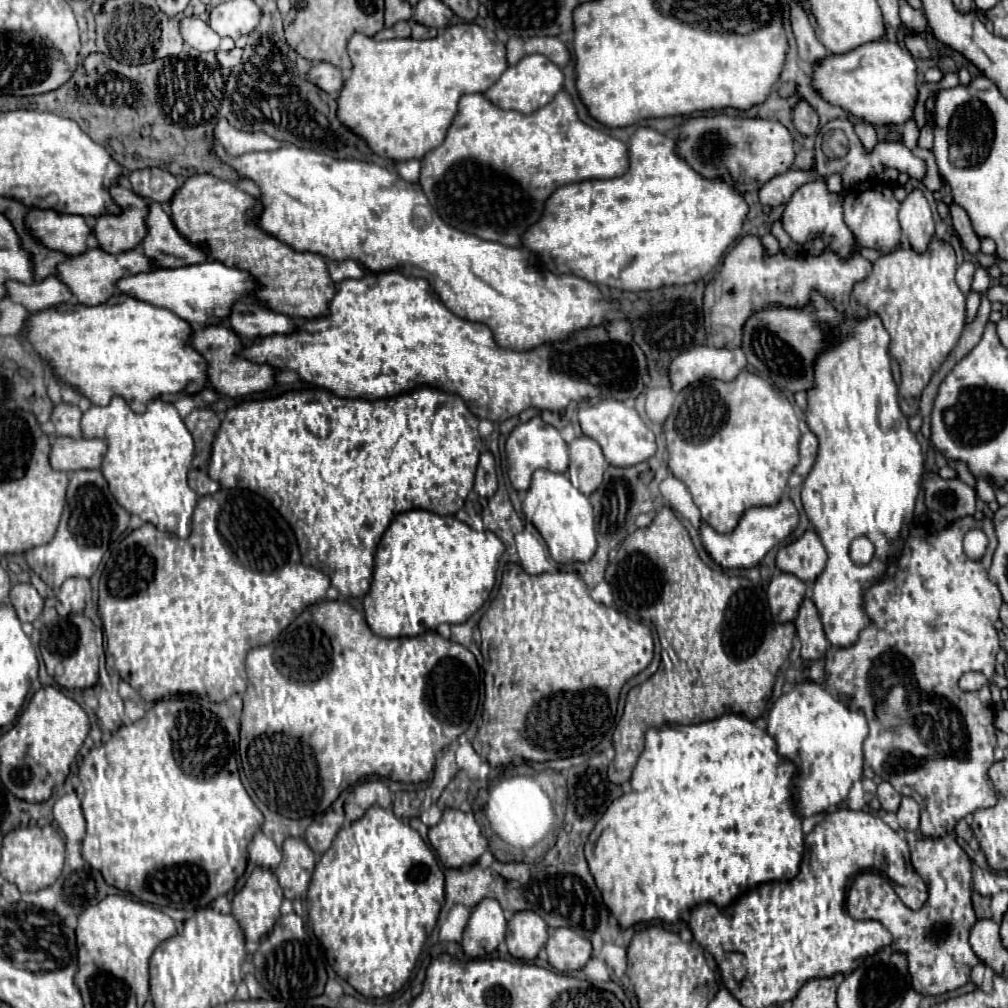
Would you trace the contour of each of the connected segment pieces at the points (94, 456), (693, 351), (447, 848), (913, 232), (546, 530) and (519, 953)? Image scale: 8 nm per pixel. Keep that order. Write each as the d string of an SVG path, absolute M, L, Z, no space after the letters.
M57 437L51 449L51 467L57 471L99 469L107 453L103 439L71 439Z
M697 345L673 359L669 367L669 377L673 383L673 391L681 391L689 383L699 381L703 377L721 381L735 379L745 367L747 359L741 349L711 349L709 345Z
M447 807L441 821L429 829L429 843L445 867L473 865L487 851L487 841L481 837L473 813L451 807Z
M911 191L899 209L899 223L911 249L925 253L927 245L935 239L935 223L929 203L921 191Z
M547 469L535 471L531 487L523 499L523 513L545 539L555 563L567 565L577 561L589 561L593 557L597 549L593 529L593 507L589 499L571 485L565 473L551 473Z
M519 911L507 923L505 943L515 959L535 959L545 947L549 933L545 921L533 911Z

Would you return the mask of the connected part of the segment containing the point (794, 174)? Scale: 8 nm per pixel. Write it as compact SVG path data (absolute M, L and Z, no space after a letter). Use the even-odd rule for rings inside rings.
M789 169L787 173L781 173L773 177L769 183L765 183L759 191L759 201L769 207L783 205L791 199L791 195L805 183L817 179L815 171L801 171L801 169Z

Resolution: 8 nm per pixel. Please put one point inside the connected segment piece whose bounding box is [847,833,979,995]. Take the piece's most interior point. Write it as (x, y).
(934, 939)

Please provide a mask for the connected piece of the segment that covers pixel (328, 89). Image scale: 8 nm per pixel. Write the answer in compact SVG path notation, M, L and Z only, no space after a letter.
M319 63L317 67L311 69L309 81L313 81L315 85L319 85L325 93L337 97L337 93L341 91L341 87L345 83L345 77L341 75L341 69L333 67L331 63Z

